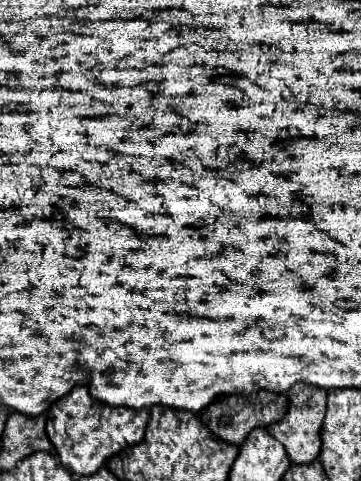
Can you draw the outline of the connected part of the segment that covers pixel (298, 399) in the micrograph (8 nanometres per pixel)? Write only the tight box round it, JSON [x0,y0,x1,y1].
[268,382,326,464]

